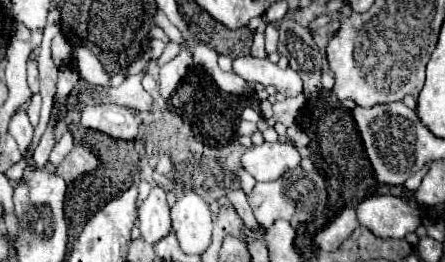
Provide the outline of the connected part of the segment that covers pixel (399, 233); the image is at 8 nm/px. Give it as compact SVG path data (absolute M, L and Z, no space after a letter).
M375 194L357 206L359 224L379 238L405 238L421 224L419 210L401 197Z

